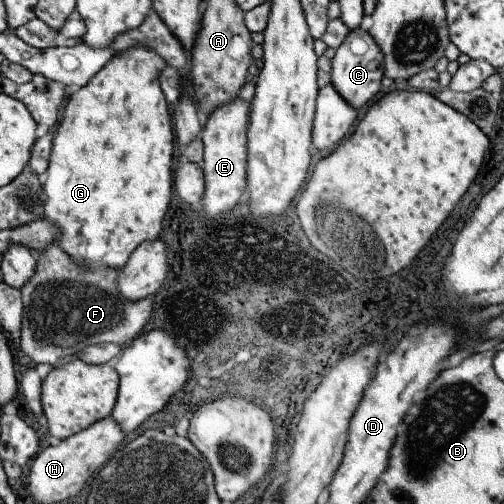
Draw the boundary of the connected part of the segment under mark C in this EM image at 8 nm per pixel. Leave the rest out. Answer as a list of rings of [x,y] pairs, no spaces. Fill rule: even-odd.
[[[360,27],[354,28],[347,33],[330,60],[330,83],[341,100],[350,104],[355,110],[363,108],[375,96],[379,87],[384,85],[383,61],[381,50],[371,35]]]

